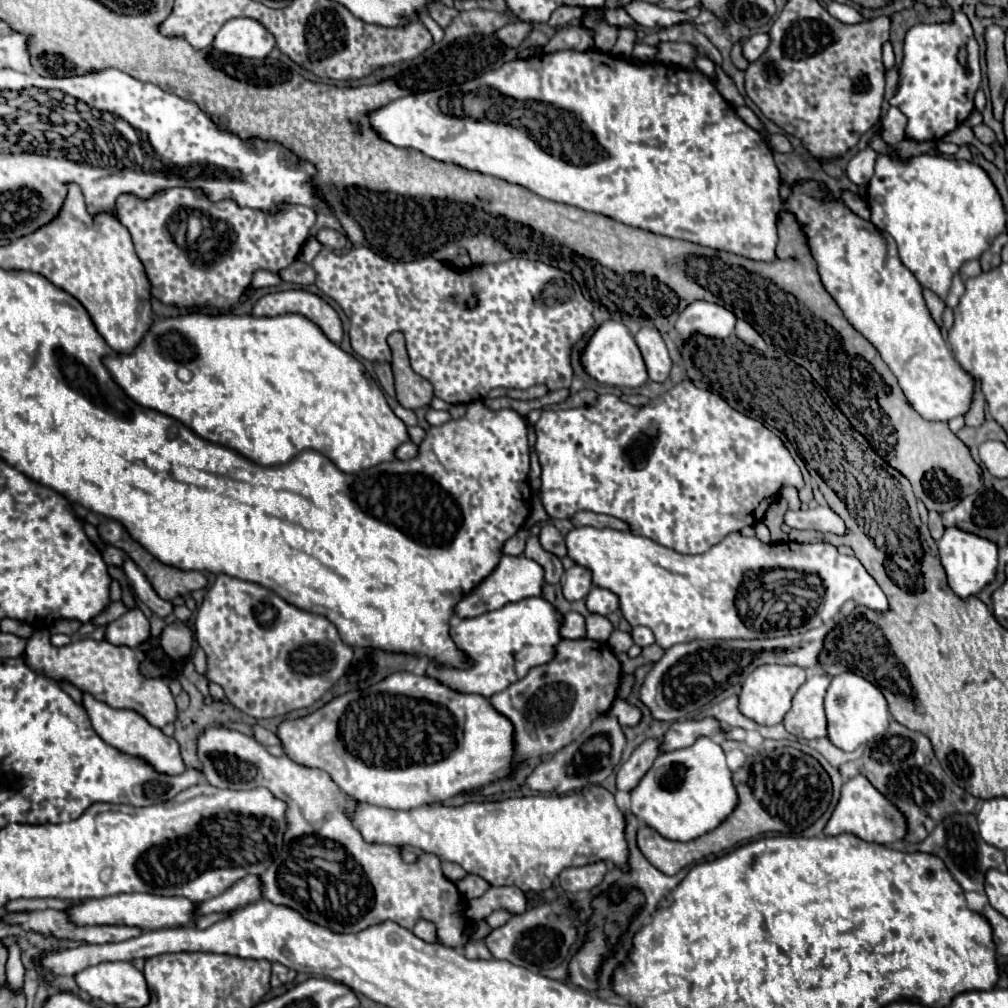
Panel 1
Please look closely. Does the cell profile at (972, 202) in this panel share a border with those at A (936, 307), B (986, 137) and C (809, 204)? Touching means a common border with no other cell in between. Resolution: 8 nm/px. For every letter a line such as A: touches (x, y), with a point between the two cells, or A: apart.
A: touches (934, 293)
B: apart
C: touches (907, 267)

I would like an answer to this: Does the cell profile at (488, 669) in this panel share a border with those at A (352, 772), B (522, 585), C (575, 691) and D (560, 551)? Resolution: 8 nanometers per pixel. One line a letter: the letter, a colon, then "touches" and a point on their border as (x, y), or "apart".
A: touches (455, 689)
B: touches (499, 608)
C: touches (529, 670)
D: apart

